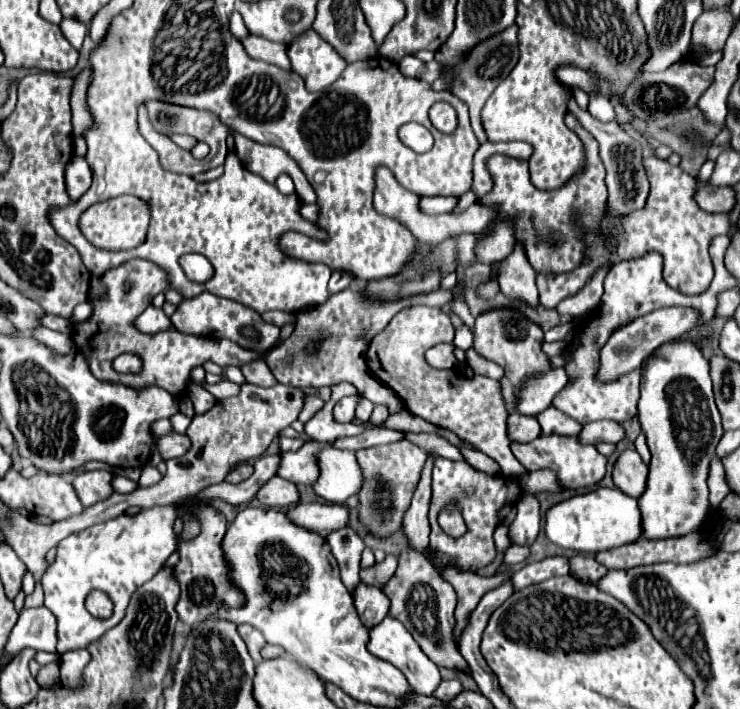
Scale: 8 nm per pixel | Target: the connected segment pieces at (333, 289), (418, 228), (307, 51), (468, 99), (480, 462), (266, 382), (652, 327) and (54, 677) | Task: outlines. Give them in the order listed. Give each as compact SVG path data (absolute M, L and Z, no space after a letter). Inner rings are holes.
M334 271L332 273L332 279L328 283L328 291L330 295L334 295L338 292L344 291L344 289L352 285L352 277L348 273L342 275L342 271Z
M386 167L376 169L376 187L374 187L376 211L402 221L424 245L438 245L440 241L444 241L448 237L458 237L462 233L478 233L480 229L484 229L484 225L488 225L488 221L492 221L492 209L484 209L476 203L460 213L442 213L442 215L426 215L420 211L418 203L420 203L420 197L402 189Z
M316 31L304 33L304 37L298 37L296 43L288 47L288 57L292 61L292 71L300 73L304 77L308 89L320 91L340 73L346 69L346 61L328 45Z
M512 25L512 27L508 27L508 31L498 33L496 37L484 41L484 45L478 45L474 49L474 53L468 55L468 61L464 61L464 65L460 65L460 81L462 83L460 83L460 89L456 89L456 97L468 105L472 131L480 143L486 141L482 125L480 125L480 109L484 107L486 99L492 95L496 85L506 77L506 71L510 73L516 63L518 63L518 27Z
M460 447L460 453L462 453L464 461L470 463L474 469L480 469L480 471L486 471L486 473L500 473L496 461L492 461L488 455L474 451L474 449L468 449L468 447Z
M254 361L252 365L242 367L242 373L248 383L260 385L260 387L274 387L278 381L272 377L270 369L264 365L264 361Z
M658 309L658 311L652 311L648 315L638 317L630 325L618 329L610 337L608 345L602 349L600 379L602 381L614 381L616 377L620 377L620 373L628 373L636 367L640 367L660 345L674 341L676 337L686 333L694 325L696 317L698 317L698 313L694 309Z
M48 663L44 667L40 667L36 681L40 687L54 687L60 681L60 673L58 673L58 665L56 663Z

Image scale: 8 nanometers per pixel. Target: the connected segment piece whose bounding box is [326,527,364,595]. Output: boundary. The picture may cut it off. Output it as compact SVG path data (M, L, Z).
M348 527L338 529L328 535L328 545L332 547L332 553L338 557L338 565L342 571L342 581L350 595L354 595L354 585L360 583L358 571L360 571L360 555L364 551L362 539Z

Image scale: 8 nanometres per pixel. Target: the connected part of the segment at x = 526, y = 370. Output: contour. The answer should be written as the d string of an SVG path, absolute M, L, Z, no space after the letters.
M492 309L476 317L476 327L474 327L474 351L480 353L482 357L502 365L506 369L502 383L502 393L508 405L508 411L512 413L516 409L516 389L518 385L532 373L548 371L548 357L542 353L540 345L544 341L542 329L516 309Z

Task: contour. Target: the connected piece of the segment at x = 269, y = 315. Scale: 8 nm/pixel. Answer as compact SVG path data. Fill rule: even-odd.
M266 311L266 313L262 313L262 319L268 321L268 323L276 323L278 327L282 327L288 321L296 323L296 317L290 315L290 313L284 313L284 311Z

